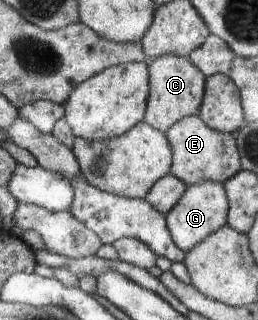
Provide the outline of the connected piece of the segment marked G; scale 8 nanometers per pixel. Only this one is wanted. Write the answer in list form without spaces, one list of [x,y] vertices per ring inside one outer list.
[[[203,181],[188,186],[177,206],[166,215],[166,221],[176,245],[188,253],[208,236],[228,224],[229,211],[230,202],[224,185],[215,181]]]

